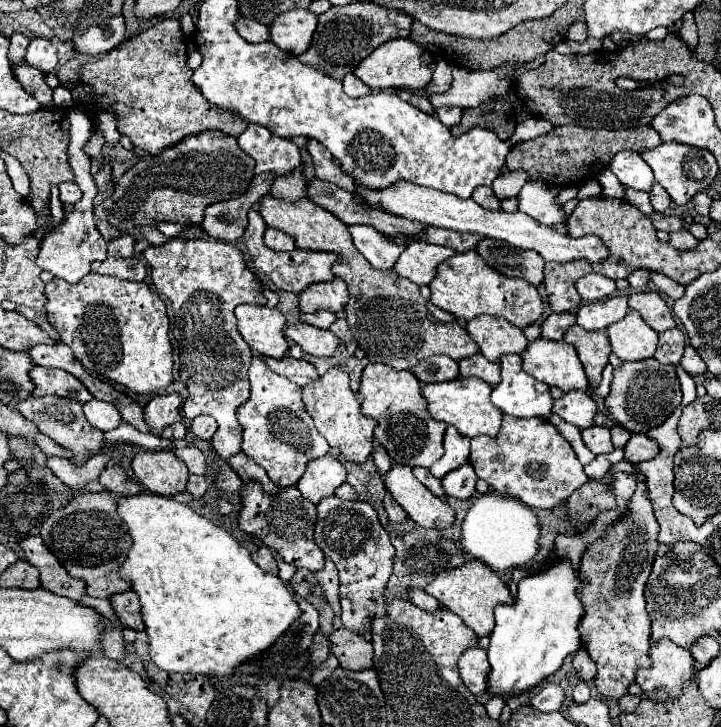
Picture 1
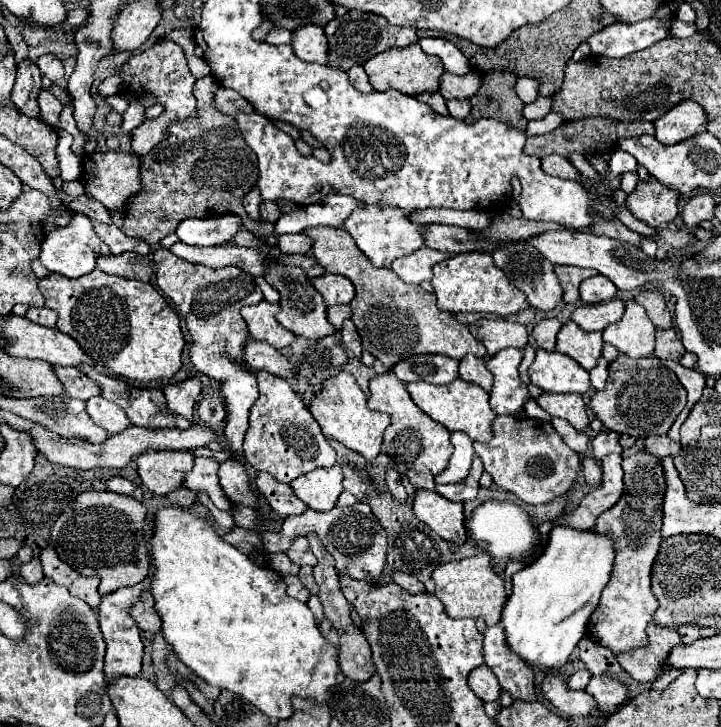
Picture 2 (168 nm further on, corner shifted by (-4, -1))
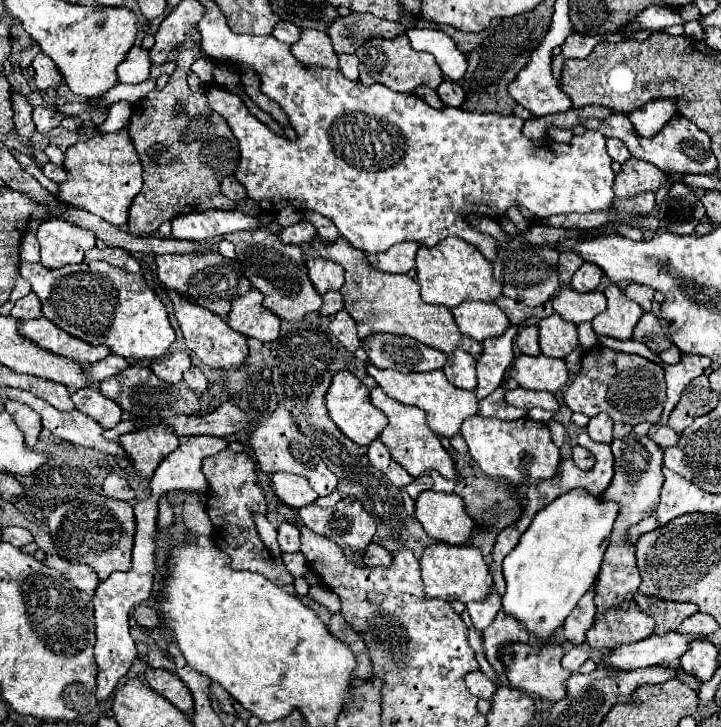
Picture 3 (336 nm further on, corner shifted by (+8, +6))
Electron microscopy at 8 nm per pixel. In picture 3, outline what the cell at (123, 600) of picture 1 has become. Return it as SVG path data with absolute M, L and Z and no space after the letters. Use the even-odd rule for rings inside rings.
M138 606L136 610L134 610L134 620L140 624L140 626L146 626L146 628L154 628L154 626L158 626L158 612L154 610L154 608L150 608L150 606Z

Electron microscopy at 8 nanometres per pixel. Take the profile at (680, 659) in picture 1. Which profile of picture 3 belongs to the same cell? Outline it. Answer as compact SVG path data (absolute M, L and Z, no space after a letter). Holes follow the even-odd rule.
M636 602L624 604L622 608L608 610L608 614L604 614L602 618L596 618L594 626L586 632L586 644L590 644L592 648L596 648L600 652L612 652L622 644L632 644L632 642L638 642L638 640L652 636L654 626L656 626L654 618L648 616L646 612L642 612Z

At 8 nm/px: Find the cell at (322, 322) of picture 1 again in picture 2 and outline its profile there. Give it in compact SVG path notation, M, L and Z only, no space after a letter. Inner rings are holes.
M332 305L332 307L328 307L328 321L330 321L336 329L342 329L342 323L344 323L346 319L350 319L350 315L352 315L350 305Z

